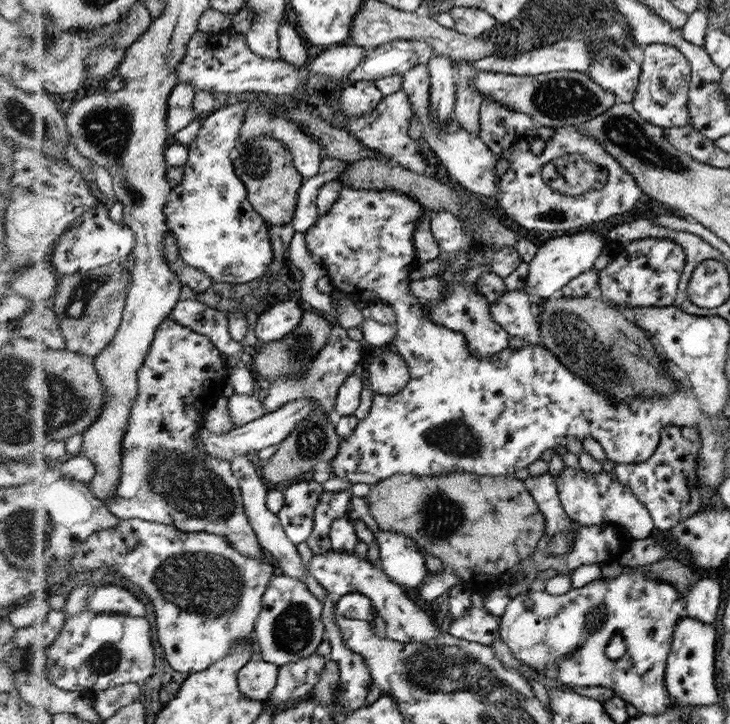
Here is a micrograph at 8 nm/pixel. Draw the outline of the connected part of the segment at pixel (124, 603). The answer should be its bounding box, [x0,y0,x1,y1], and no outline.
[89,586,148,617]

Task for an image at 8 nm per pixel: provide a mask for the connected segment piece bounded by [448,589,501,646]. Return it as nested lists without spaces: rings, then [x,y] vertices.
[[[478,591],[470,593],[471,607],[450,624],[448,633],[456,638],[491,646],[495,638],[501,636],[499,625],[501,617],[490,614],[485,608],[485,597]]]

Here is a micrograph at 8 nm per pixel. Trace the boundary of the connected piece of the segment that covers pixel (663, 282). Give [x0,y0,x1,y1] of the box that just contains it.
[598,238,686,308]

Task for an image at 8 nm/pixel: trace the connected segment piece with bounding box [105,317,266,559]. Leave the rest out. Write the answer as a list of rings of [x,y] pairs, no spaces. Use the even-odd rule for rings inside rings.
[[[173,317],[169,318],[162,324],[157,332],[156,340],[152,345],[149,357],[147,358],[145,367],[141,370],[141,389],[140,396],[134,405],[132,418],[128,427],[128,433],[124,442],[124,465],[122,465],[122,481],[119,490],[112,499],[108,499],[105,504],[124,521],[133,518],[141,518],[147,521],[166,523],[167,525],[177,526],[180,530],[195,533],[214,533],[221,534],[223,537],[229,538],[231,543],[243,553],[254,558],[266,559],[266,554],[262,553],[265,547],[261,543],[257,530],[250,522],[249,510],[244,505],[244,492],[240,481],[233,470],[233,464],[230,461],[222,461],[222,459],[214,459],[210,457],[206,451],[202,451],[202,430],[207,426],[207,418],[209,412],[219,403],[225,402],[225,390],[230,382],[231,363],[224,357],[224,353],[218,348],[218,345],[207,334],[200,334],[189,326],[184,326]]]

